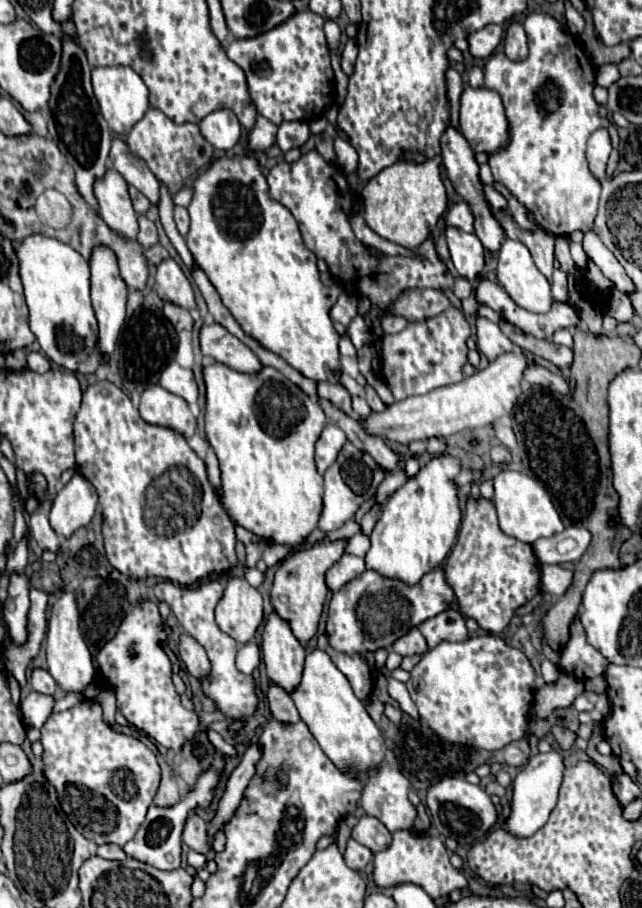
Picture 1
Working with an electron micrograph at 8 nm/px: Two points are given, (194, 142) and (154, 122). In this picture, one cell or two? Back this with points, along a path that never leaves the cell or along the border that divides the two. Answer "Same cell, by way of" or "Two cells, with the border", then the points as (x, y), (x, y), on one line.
Same cell, by way of (168, 146)

